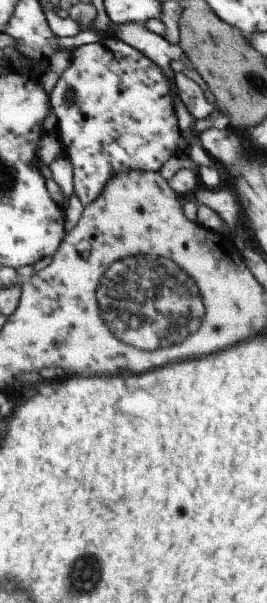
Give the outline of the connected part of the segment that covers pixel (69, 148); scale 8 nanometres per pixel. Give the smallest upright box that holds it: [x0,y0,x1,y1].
[51,39,183,207]

